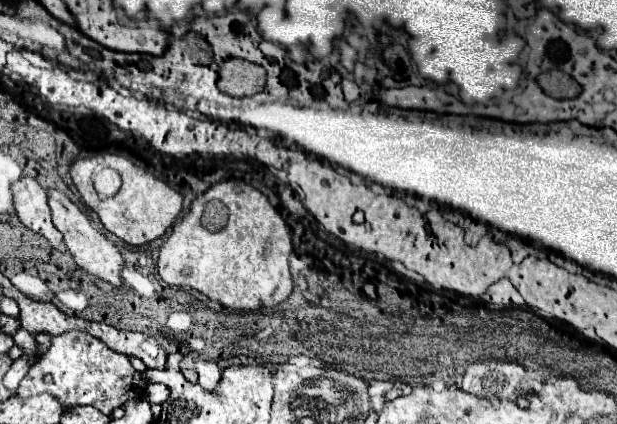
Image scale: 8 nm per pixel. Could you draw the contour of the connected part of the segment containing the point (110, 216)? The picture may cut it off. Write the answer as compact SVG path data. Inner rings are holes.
M103 154L103 156L95 156L95 158L75 160L71 166L71 178L73 178L73 184L77 186L81 198L85 200L85 204L99 214L103 226L131 246L143 246L143 244L149 244L149 242L161 238L165 234L165 230L175 222L179 212L183 210L183 196L180 192L169 188L164 181L147 174L143 168L135 166L133 162L129 162L123 156ZM97 164L115 168L123 180L119 192L105 200L101 200L93 188L91 176L93 176L93 170L97 168Z

